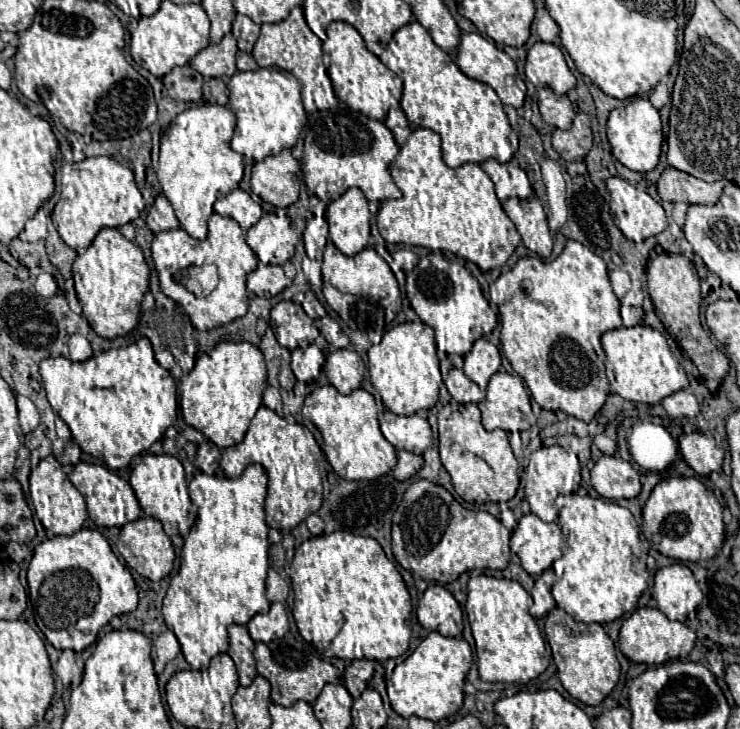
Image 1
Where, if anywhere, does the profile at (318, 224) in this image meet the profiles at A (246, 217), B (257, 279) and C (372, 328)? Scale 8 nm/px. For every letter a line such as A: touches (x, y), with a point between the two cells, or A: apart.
A: apart
B: apart
C: touches (324, 249)

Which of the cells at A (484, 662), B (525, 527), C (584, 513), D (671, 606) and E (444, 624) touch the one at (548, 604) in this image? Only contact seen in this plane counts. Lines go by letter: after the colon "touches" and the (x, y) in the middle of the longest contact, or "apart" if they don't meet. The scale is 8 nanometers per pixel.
A: touches (530, 608)
B: touches (543, 571)
C: touches (551, 592)
D: apart
E: apart

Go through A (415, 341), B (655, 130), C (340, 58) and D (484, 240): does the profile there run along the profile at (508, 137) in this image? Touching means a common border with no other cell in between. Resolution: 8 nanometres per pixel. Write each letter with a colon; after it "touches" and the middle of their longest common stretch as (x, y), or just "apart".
A: apart
B: apart
C: touches (396, 75)
D: touches (441, 149)

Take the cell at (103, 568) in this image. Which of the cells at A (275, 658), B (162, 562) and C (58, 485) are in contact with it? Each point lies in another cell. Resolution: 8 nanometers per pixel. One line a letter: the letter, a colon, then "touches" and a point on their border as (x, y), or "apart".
A: apart
B: touches (120, 558)
C: touches (67, 535)

